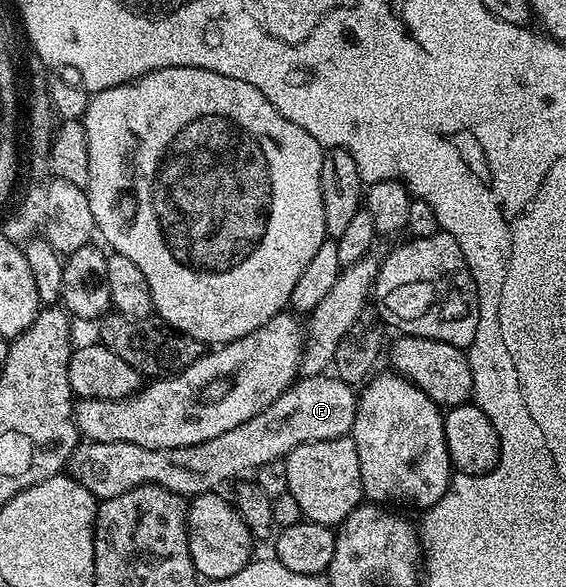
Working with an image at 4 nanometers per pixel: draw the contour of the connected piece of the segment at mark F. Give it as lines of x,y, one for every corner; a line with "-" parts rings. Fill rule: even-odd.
331,374
298,379
260,416
205,443
191,447
149,448
135,443
80,441
66,464
68,475
102,501
140,484
157,484
182,498
214,491
219,484
267,462
284,459
297,445
348,435
357,413
354,387

